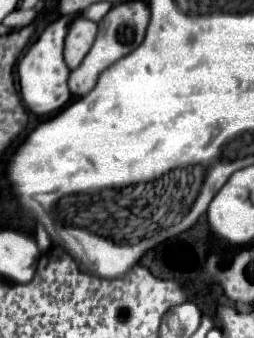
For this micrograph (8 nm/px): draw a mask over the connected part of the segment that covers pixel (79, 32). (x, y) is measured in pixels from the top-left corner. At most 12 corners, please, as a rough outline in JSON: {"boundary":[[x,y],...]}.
{"boundary":[[72,20],[64,40],[70,70],[82,62],[94,38],[96,22]]}

